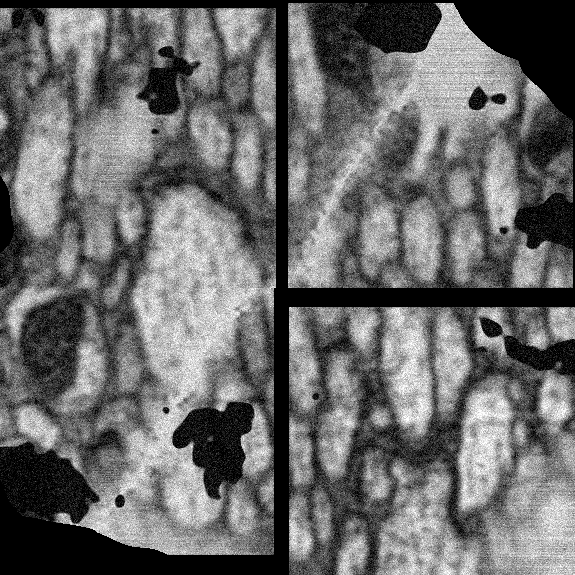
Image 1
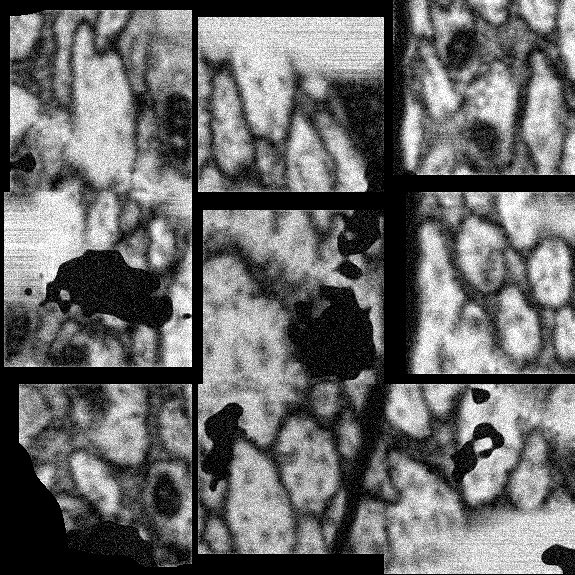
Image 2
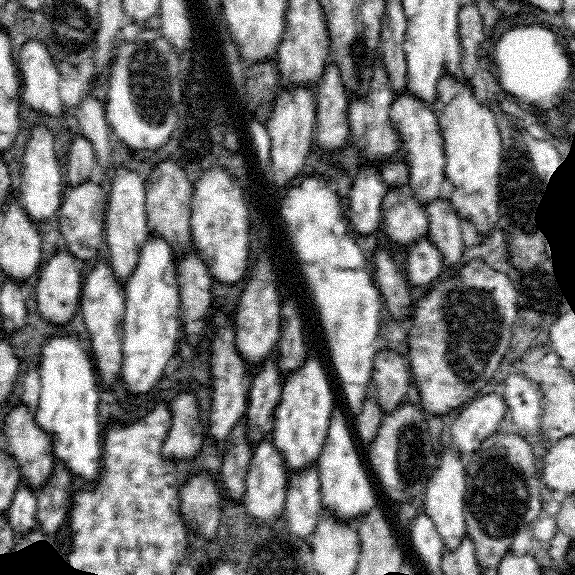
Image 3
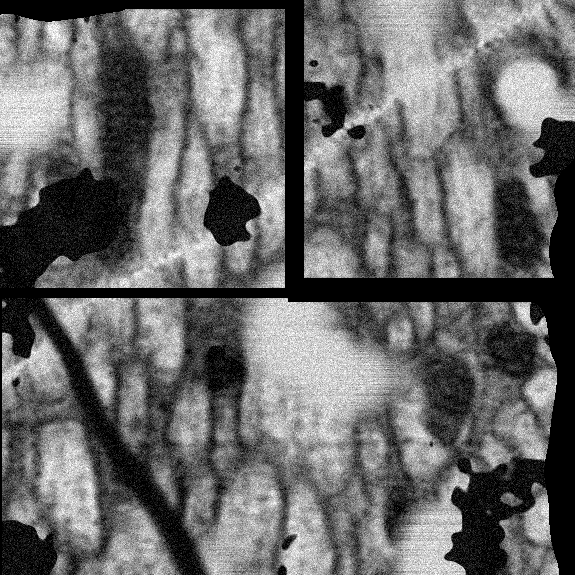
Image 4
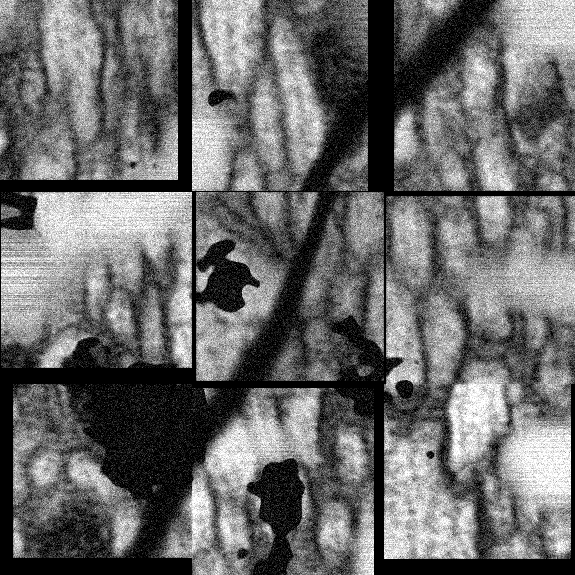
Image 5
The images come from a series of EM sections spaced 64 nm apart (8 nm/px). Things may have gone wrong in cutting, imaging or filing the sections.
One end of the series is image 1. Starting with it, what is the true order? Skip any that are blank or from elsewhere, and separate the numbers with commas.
1, 5, 3, 4, 2

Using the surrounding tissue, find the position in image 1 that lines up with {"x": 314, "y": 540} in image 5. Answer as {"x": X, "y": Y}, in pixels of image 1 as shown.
{"x": 333, "y": 572}

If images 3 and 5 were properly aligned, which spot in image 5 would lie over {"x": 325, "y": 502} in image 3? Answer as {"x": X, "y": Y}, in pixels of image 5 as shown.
{"x": 214, "y": 552}

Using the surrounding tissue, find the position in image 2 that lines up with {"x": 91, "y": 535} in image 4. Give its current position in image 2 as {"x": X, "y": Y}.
{"x": 471, "y": 481}

